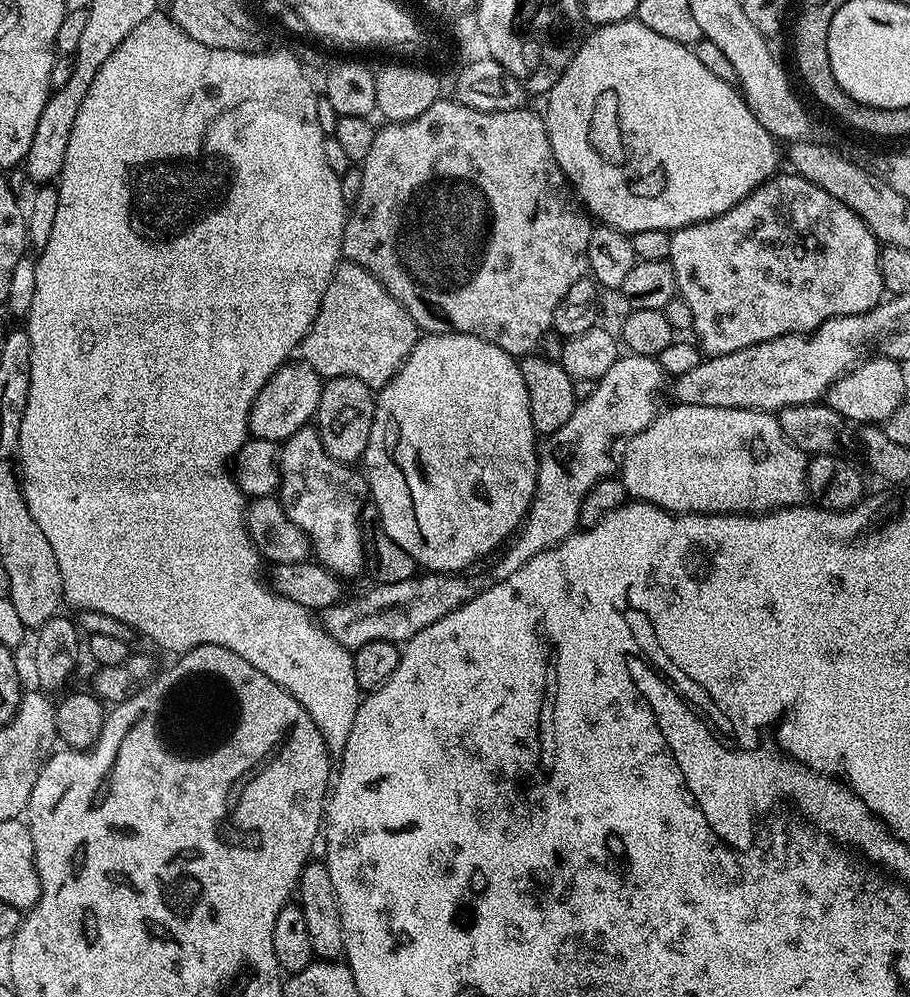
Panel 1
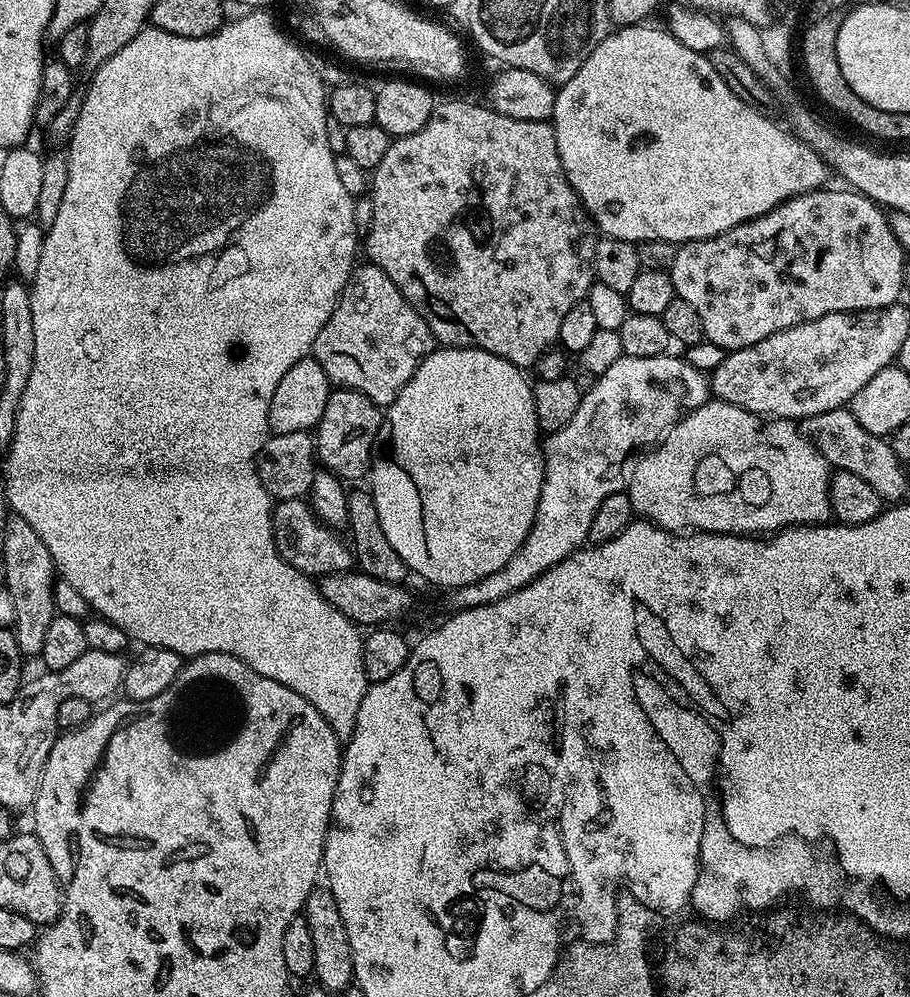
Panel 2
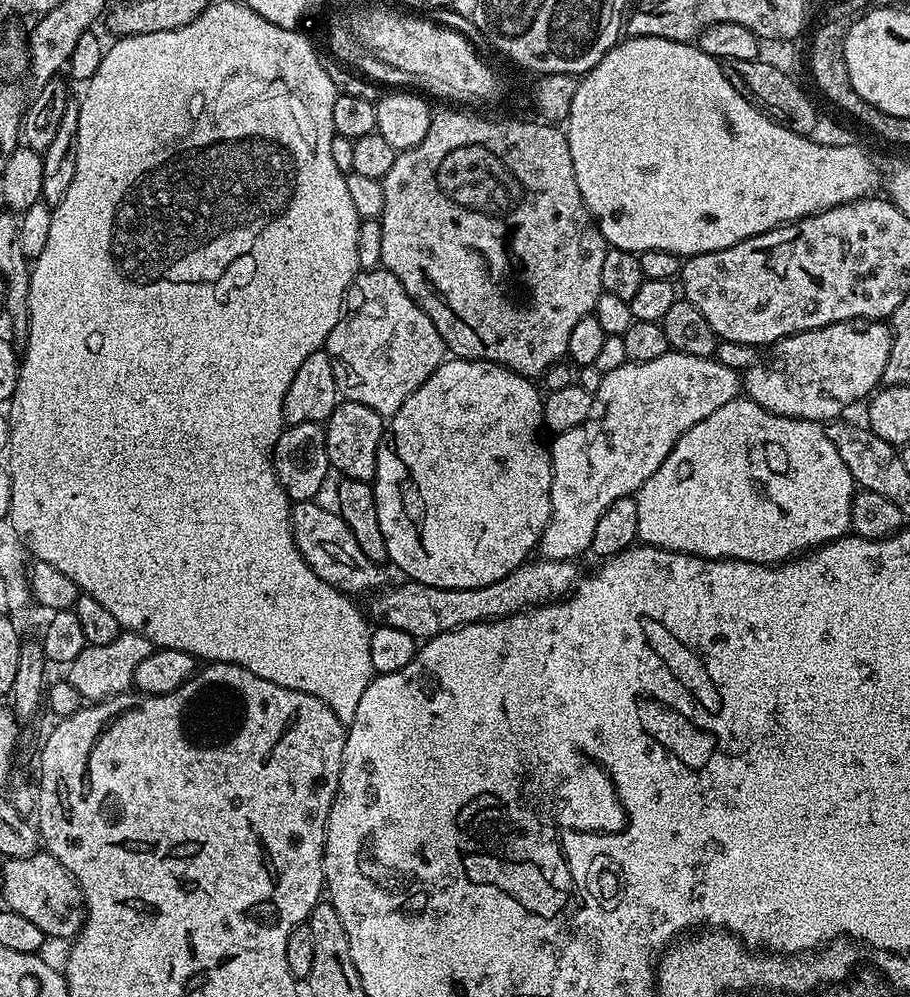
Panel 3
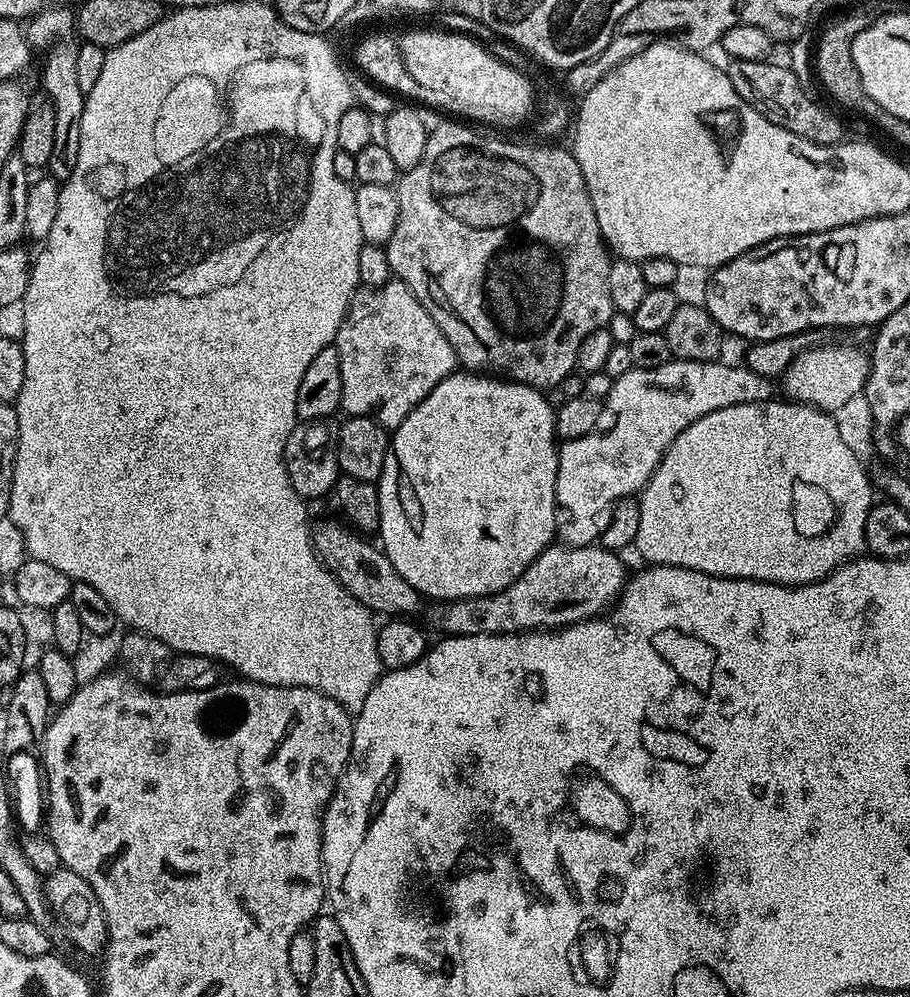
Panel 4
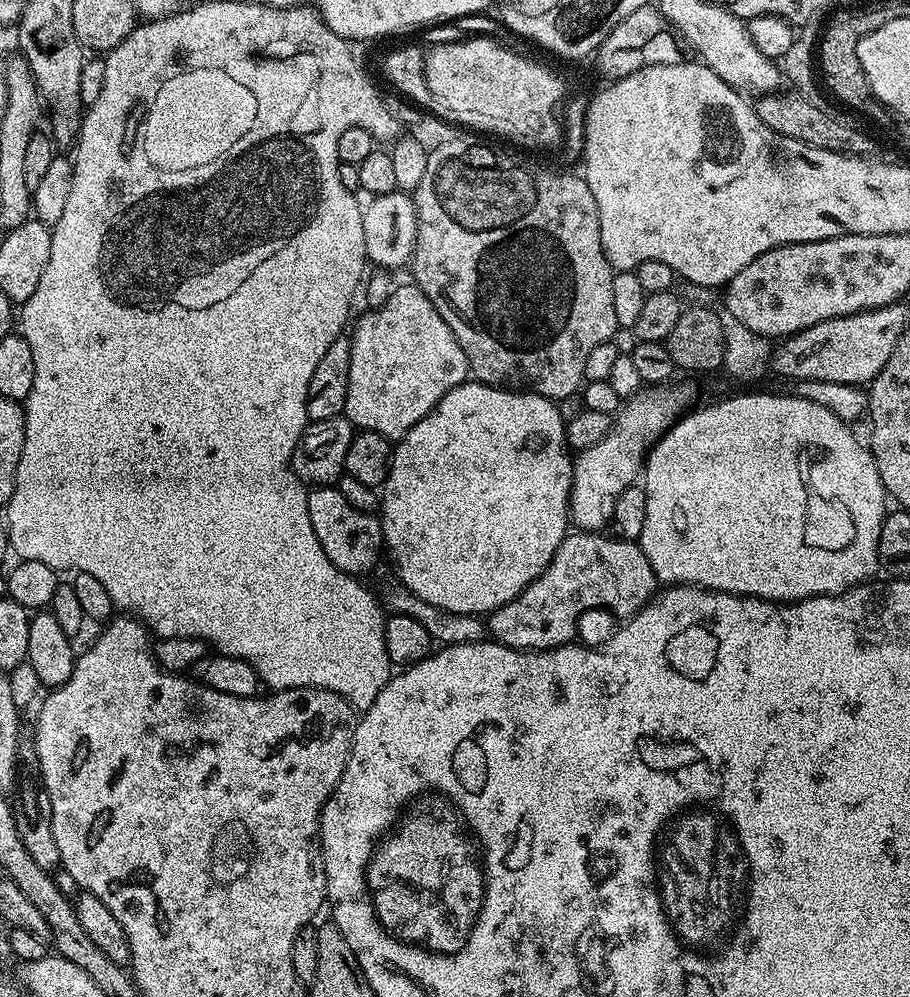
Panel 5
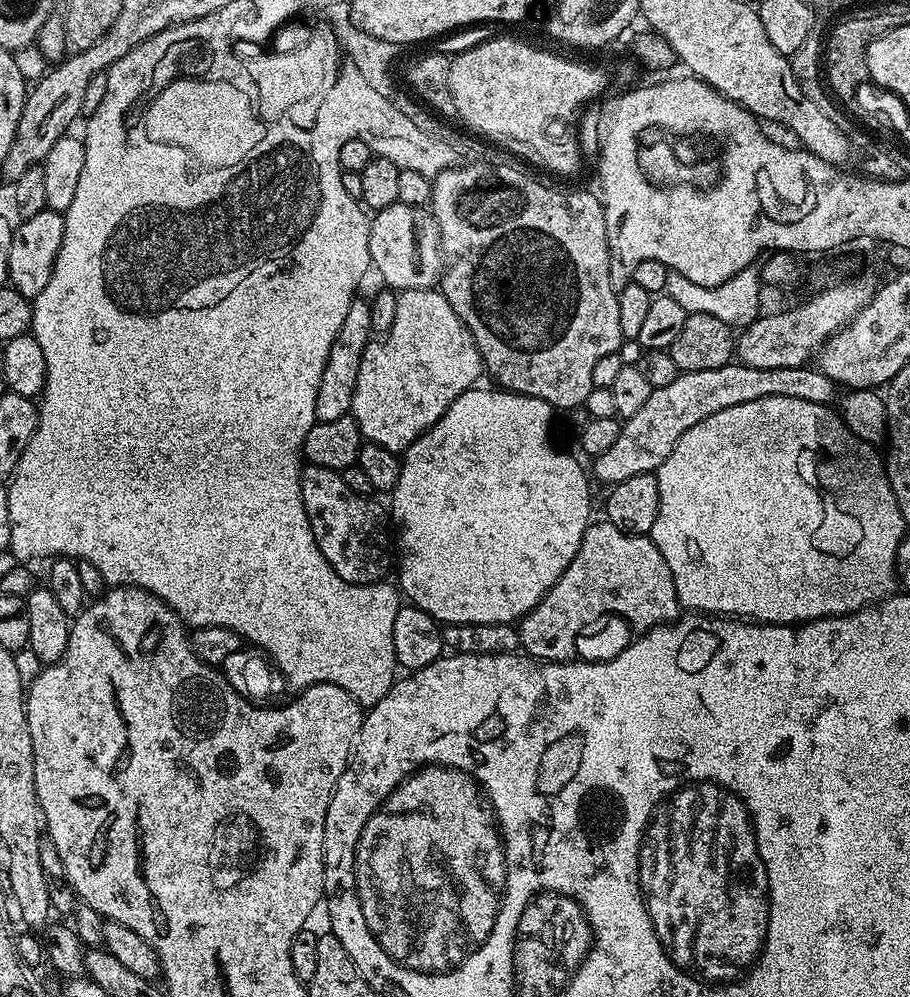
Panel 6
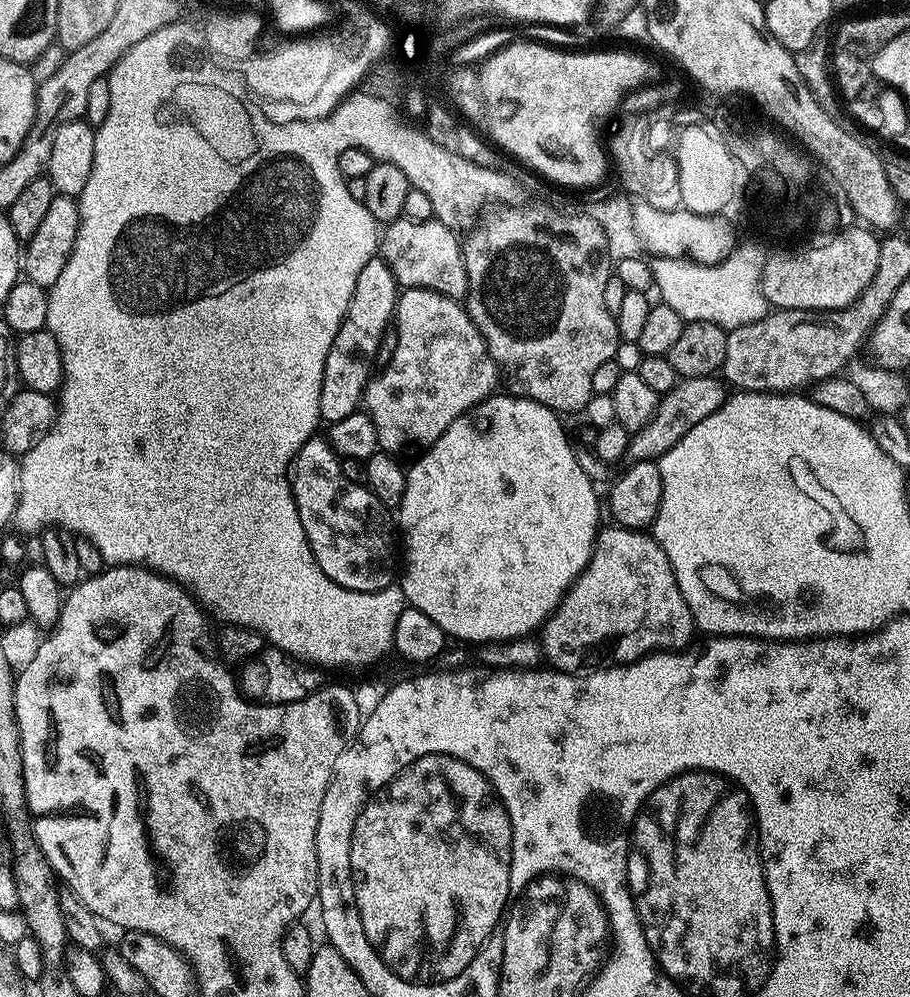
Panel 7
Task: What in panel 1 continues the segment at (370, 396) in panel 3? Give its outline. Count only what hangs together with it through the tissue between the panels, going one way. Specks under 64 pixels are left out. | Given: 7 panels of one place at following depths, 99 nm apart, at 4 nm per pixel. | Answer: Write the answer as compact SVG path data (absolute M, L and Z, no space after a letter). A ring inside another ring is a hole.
M341 259L336 266L336 273L332 276L330 286L326 286L326 294L322 294L322 306L318 310L318 314L314 318L314 322L310 326L310 330L306 334L306 338L300 343L298 349L298 356L301 361L314 369L321 378L331 378L333 376L353 376L358 378L369 388L379 390L387 386L393 378L396 377L396 371L404 365L404 359L414 350L416 341L418 339L418 329L414 318L410 318L408 311L403 308L398 302L398 298L391 296L386 290L386 286L382 286L382 282L378 282L378 278L374 278L374 274L370 274L362 266L358 266L354 262Z

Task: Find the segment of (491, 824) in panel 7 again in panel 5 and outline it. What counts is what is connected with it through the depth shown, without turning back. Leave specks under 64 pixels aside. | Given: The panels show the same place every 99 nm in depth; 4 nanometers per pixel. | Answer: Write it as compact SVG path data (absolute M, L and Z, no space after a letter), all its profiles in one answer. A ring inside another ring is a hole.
M424 794L412 801L403 819L379 841L368 861L368 891L378 922L396 939L430 952L451 954L470 938L476 916L484 905L485 874L477 849L474 844L472 849L467 835L461 813L447 799L436 794Z

